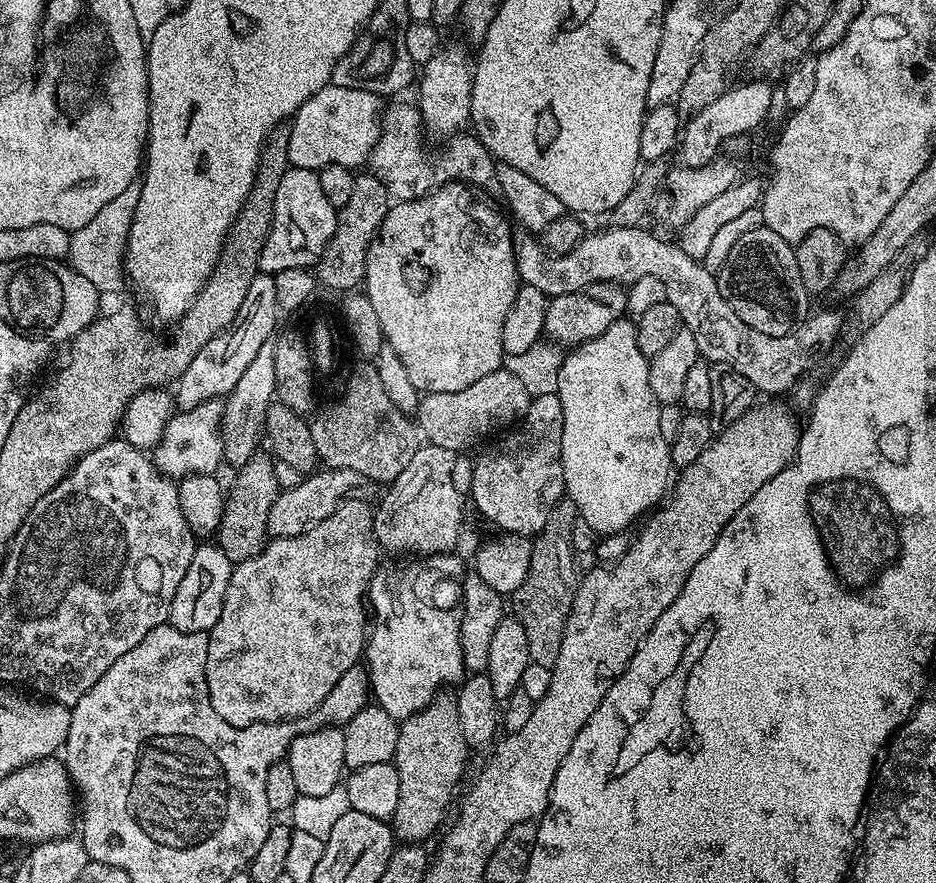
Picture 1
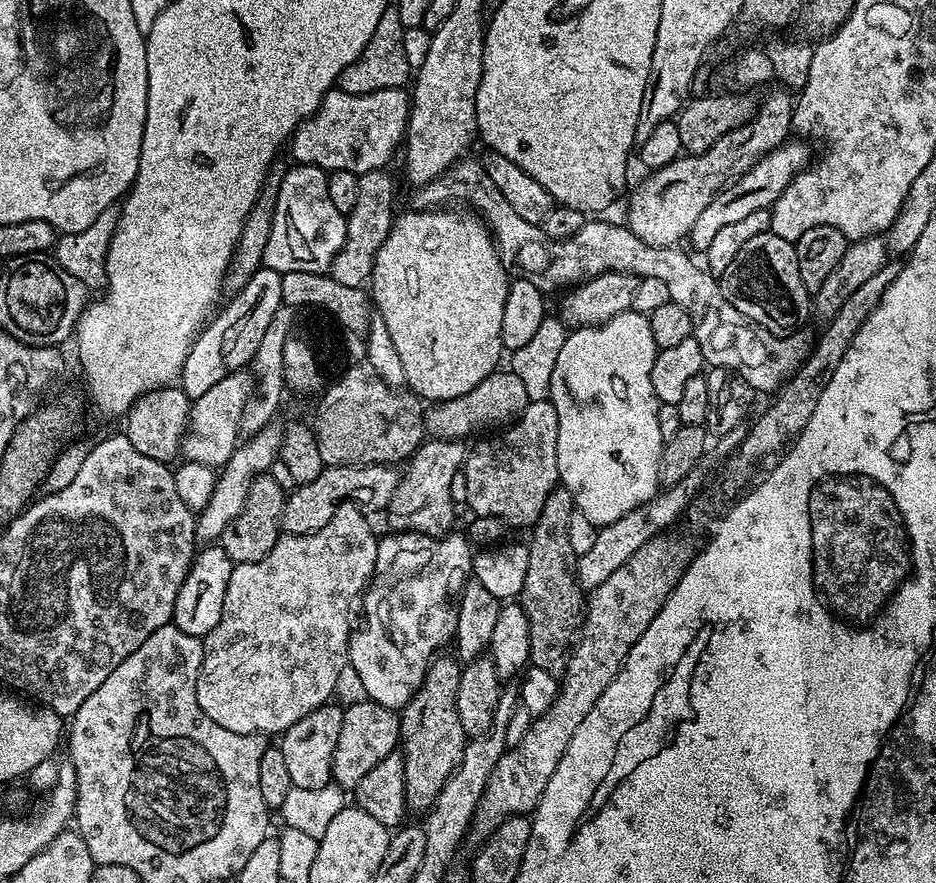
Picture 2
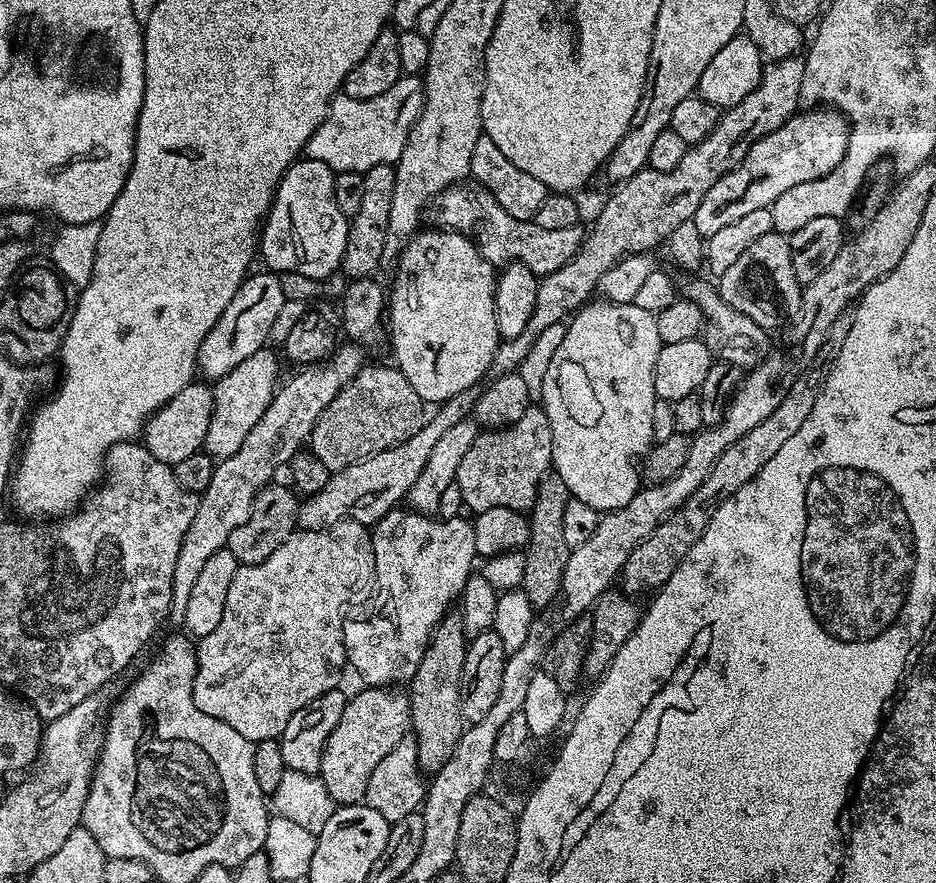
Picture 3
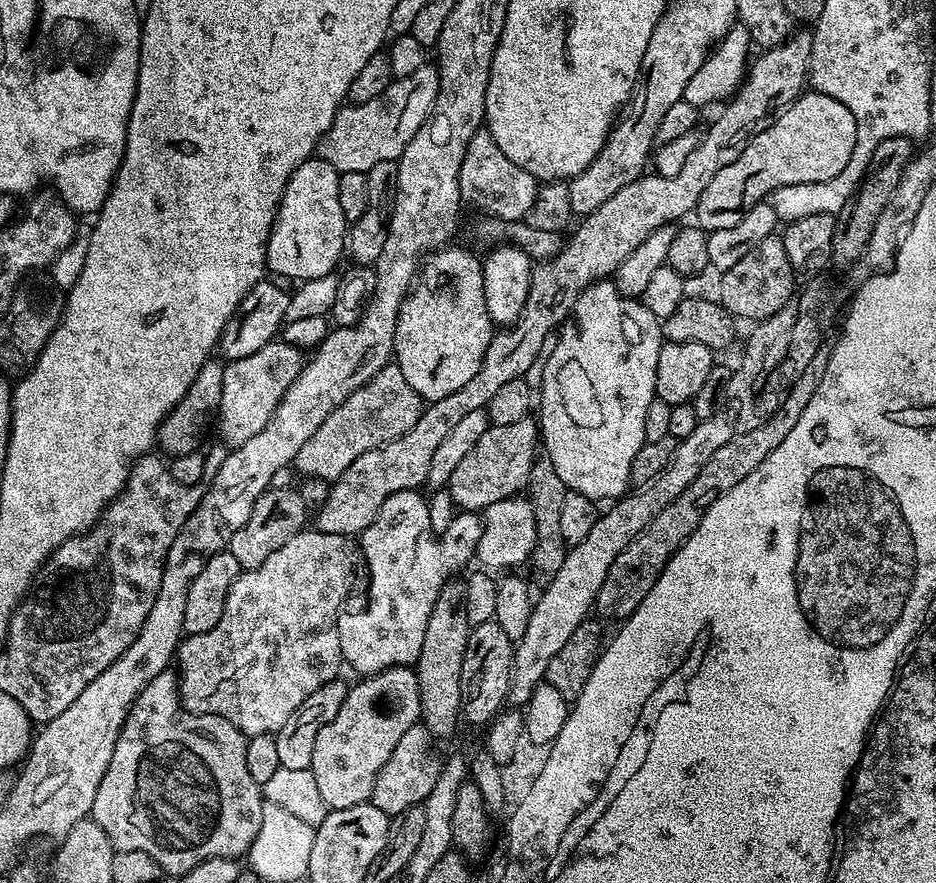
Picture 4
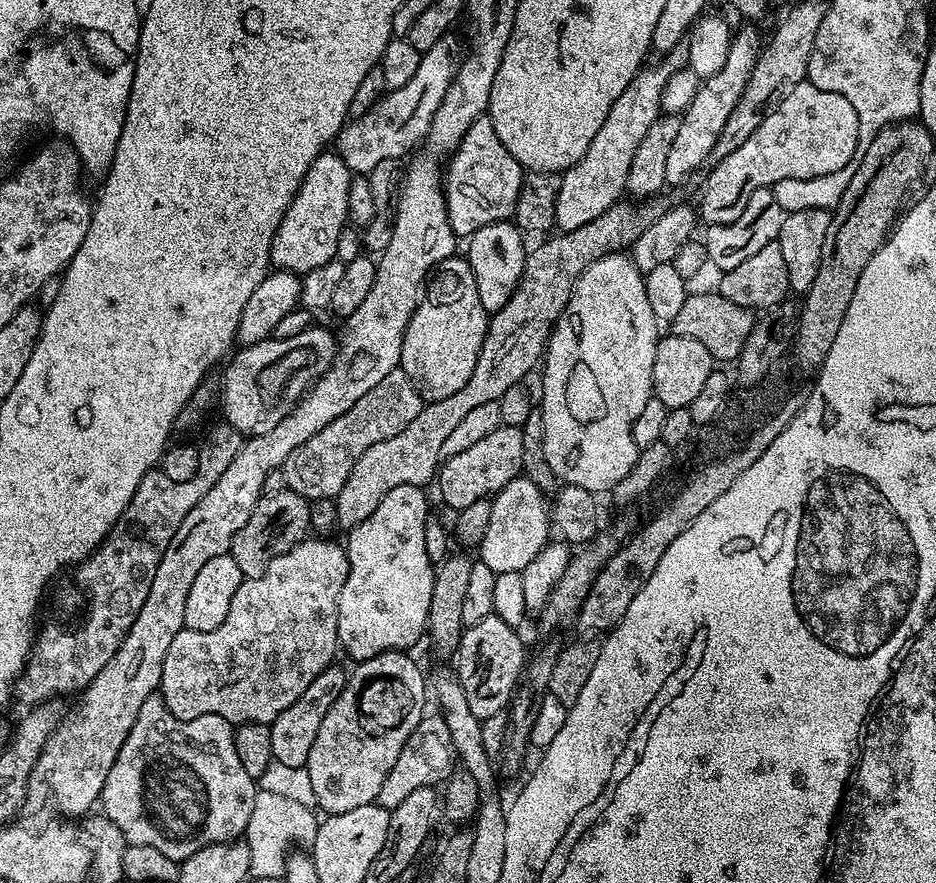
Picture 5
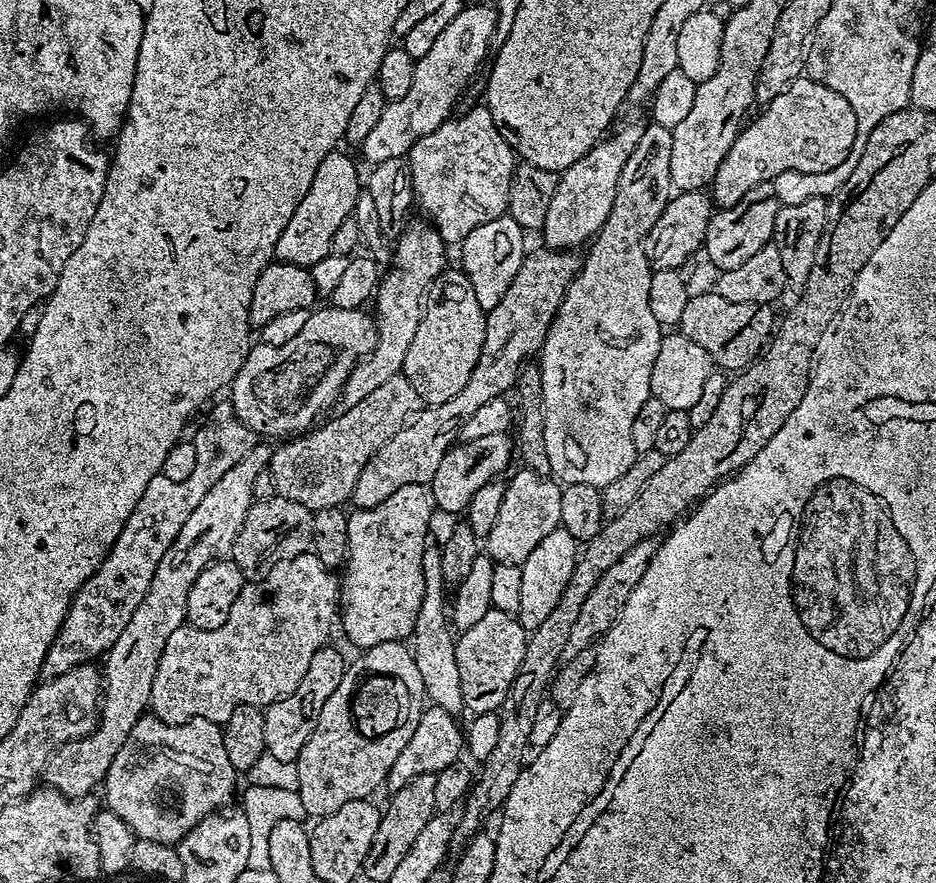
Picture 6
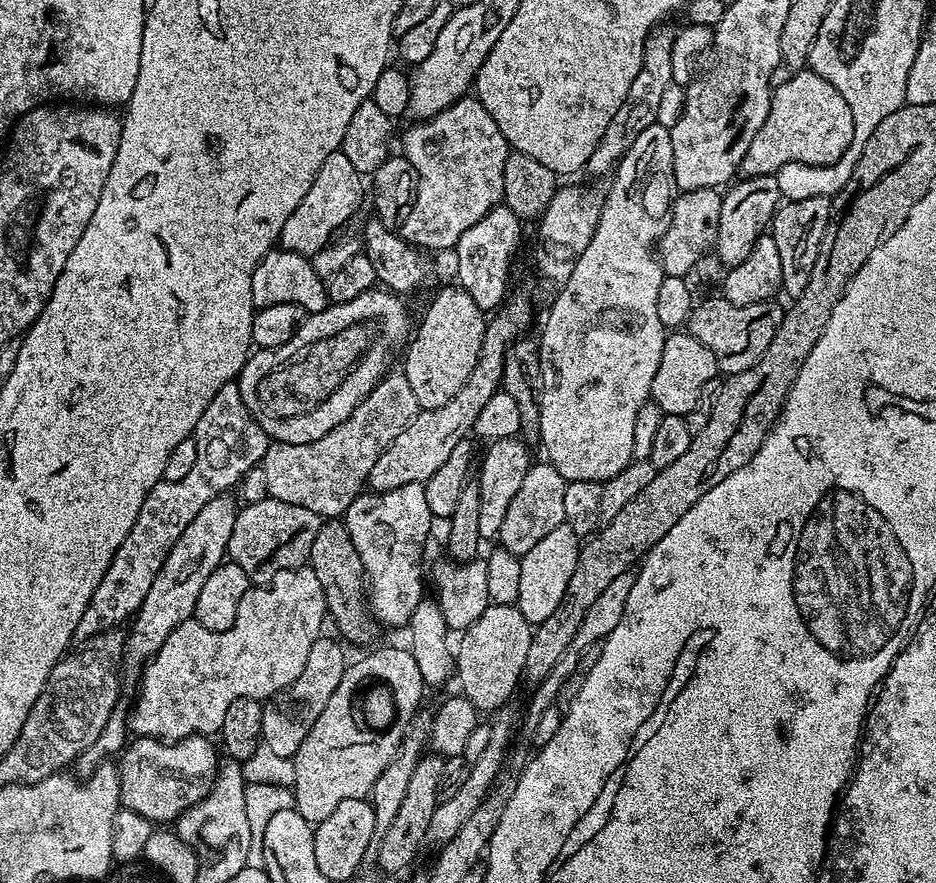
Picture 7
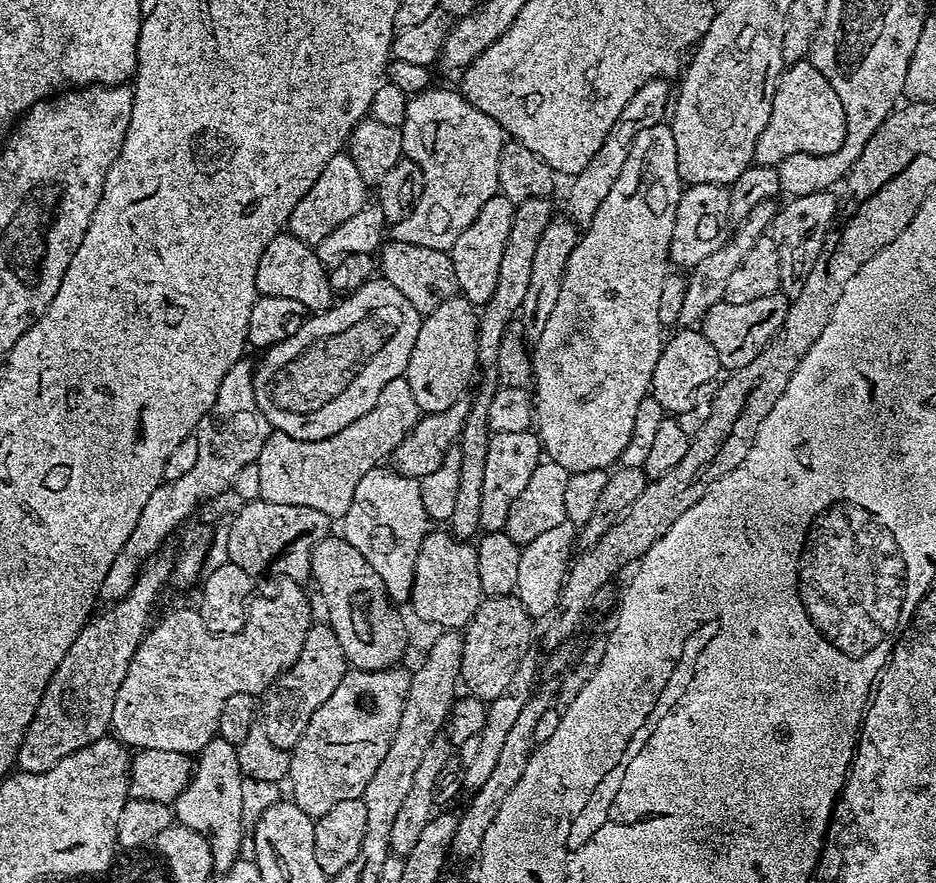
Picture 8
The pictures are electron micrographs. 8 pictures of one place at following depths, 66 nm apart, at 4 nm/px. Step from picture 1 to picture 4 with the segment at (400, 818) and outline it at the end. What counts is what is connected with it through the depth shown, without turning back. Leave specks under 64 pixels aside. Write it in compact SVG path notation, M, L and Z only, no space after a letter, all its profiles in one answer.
M463 579L447 580L438 590L434 610L426 621L426 634L422 637L422 654L418 654L414 671L420 683L420 720L433 737L448 736L456 728L456 716L461 715L460 679L462 662L466 654L466 642L470 625L466 618L467 583Z

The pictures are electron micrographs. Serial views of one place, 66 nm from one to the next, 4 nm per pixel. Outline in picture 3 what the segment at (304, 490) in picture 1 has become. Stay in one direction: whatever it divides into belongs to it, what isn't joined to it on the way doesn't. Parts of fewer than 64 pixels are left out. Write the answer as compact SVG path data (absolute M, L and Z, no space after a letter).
M470 391L445 400L433 411L436 412L433 416L431 413L425 419L422 430L418 430L414 438L406 438L406 442L398 446L376 452L358 464L347 464L345 468L333 471L322 490L313 496L304 496L299 501L296 510L297 525L306 532L317 532L349 518L369 526L375 525L376 521L381 520L407 497L408 491L418 480L418 474L422 474L422 466L426 466L438 438L442 438L450 426L465 419L475 409L477 397L475 391Z

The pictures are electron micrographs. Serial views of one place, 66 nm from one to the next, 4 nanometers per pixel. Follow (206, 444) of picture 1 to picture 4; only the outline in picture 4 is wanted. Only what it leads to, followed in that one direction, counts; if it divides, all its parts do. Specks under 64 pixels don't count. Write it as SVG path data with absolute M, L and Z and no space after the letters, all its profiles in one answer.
M280 338L262 346L262 350L254 350L254 354L246 358L225 363L218 415L219 439L225 445L235 446L259 434L262 426L270 422L274 410L278 410L278 402L282 402L286 390L290 390L294 378L298 378L305 363L305 353L293 344L285 344Z

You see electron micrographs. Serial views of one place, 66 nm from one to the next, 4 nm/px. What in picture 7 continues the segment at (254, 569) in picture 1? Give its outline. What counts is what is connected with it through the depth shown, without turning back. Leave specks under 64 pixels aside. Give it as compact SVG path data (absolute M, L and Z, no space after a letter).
M305 566L303 568L287 568L278 574L274 574L266 586L250 586L246 590L246 594L242 594L242 602L238 602L238 614L234 618L234 626L230 626L230 630L211 632L201 626L195 618L182 622L170 634L170 638L166 638L166 642L162 642L160 649L153 654L152 659L142 669L142 675L139 677L139 679L141 678L140 697L136 700L136 709L130 712L131 731L137 737L155 736L165 742L185 740L186 737L197 734L219 733L226 710L230 707L230 702L235 702L238 698L250 698L267 702L295 682L298 674L302 674L302 670L306 666L306 657L310 655L310 646L314 646L314 642L320 639L325 631L324 620L326 621L327 616L328 607L322 590L322 582L318 582L318 574L314 574L311 566Z

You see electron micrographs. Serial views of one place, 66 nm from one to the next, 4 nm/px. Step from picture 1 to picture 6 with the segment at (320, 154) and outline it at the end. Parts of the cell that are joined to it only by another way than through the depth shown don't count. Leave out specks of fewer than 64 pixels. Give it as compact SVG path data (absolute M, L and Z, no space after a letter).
M491 3L461 7L454 22L450 22L450 26L438 34L438 42L434 42L430 51L417 60L414 86L410 86L406 98L387 101L382 110L382 118L378 118L378 126L366 134L362 151L369 165L386 162L386 158L407 157L418 138L438 130L438 126L442 126L453 115L452 107L459 102L464 87L471 82L480 63L489 59L493 47L492 35L495 32L496 10Z

